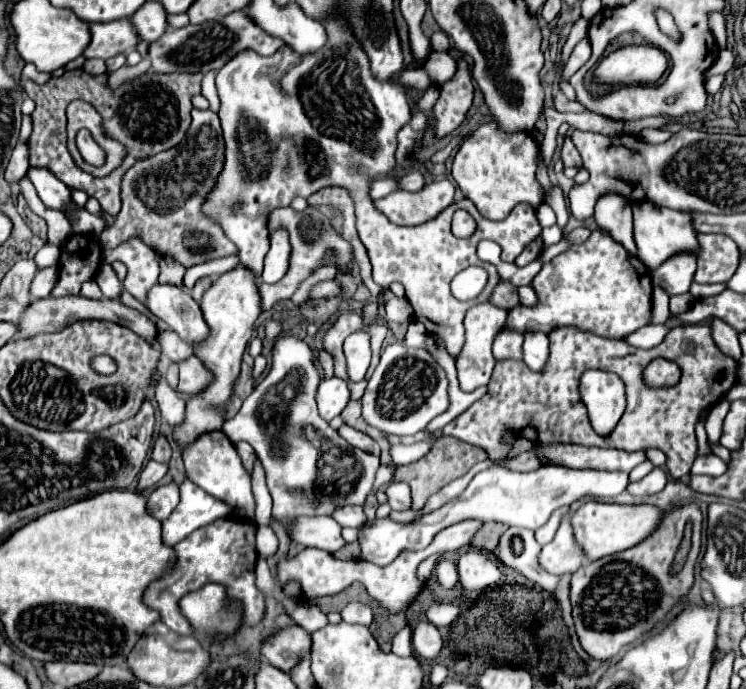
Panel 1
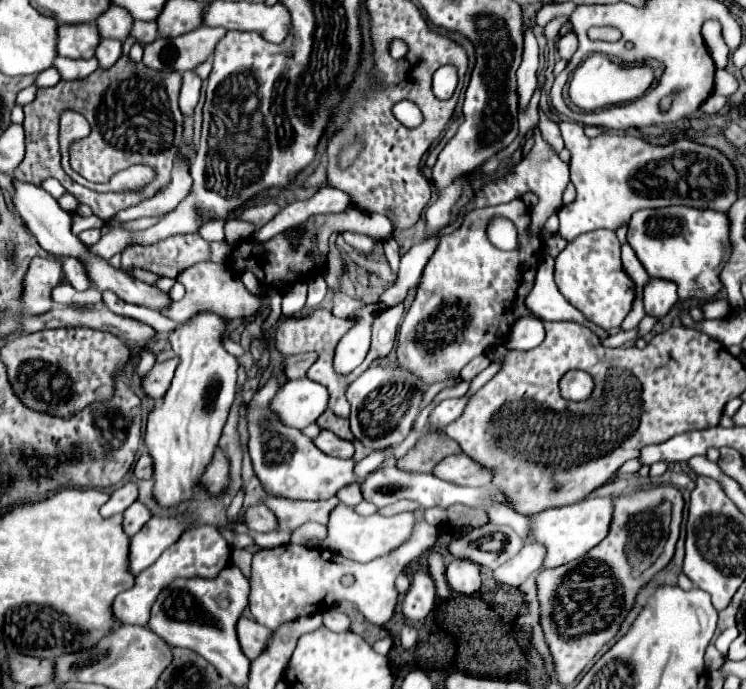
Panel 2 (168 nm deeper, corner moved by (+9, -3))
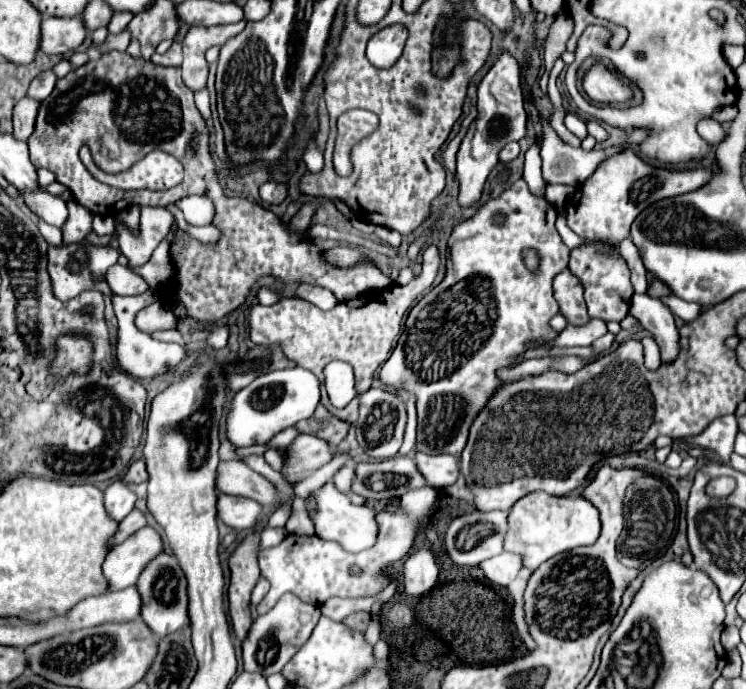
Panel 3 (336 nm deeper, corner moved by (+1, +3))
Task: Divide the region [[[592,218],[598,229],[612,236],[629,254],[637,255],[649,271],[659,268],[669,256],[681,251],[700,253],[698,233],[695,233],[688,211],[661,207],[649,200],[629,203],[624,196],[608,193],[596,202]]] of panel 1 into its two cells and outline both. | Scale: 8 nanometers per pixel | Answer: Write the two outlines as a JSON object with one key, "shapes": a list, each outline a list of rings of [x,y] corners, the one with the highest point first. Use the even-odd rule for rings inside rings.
{"shapes":[[[[608,193],[600,196],[594,207],[595,223],[621,244],[629,254],[636,255],[633,238],[631,203],[624,196]]],[[[649,200],[632,202],[631,208],[636,255],[649,271],[659,268],[669,256],[674,256],[681,251],[700,253],[698,233],[695,233],[688,211],[661,207]]]]}

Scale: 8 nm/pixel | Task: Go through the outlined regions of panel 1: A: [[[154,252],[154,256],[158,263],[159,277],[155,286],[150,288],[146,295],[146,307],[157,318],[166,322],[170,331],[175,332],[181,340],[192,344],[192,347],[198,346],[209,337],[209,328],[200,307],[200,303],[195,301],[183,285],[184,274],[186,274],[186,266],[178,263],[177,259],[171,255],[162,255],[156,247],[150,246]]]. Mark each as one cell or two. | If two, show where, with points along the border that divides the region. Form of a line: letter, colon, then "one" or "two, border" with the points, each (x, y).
A: two, border (155, 283), (168, 283), (184, 288)

